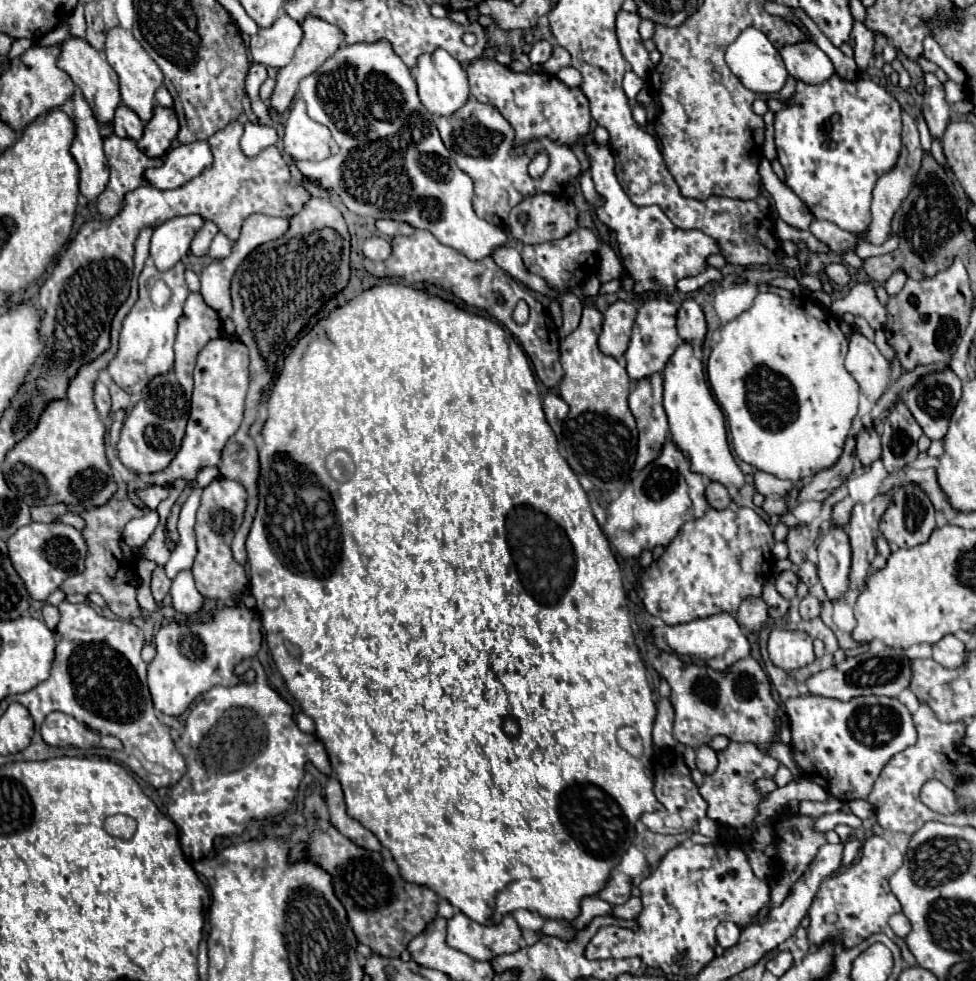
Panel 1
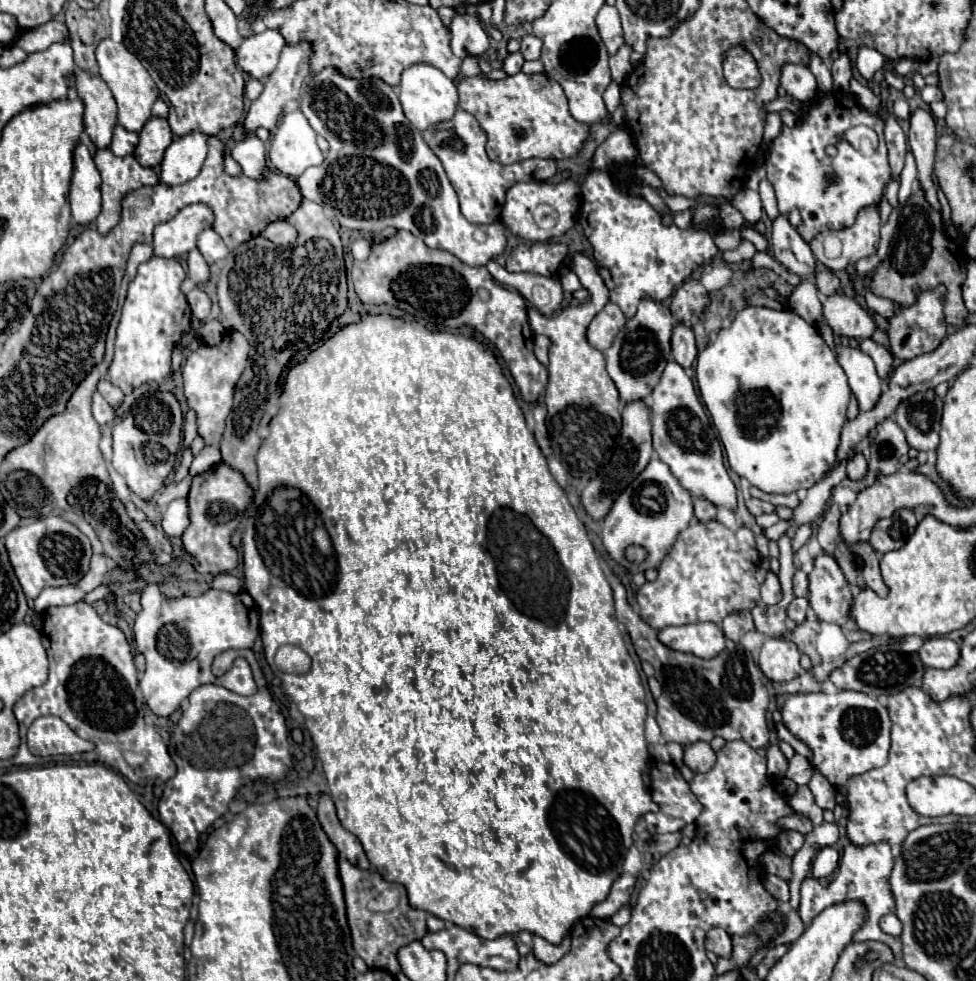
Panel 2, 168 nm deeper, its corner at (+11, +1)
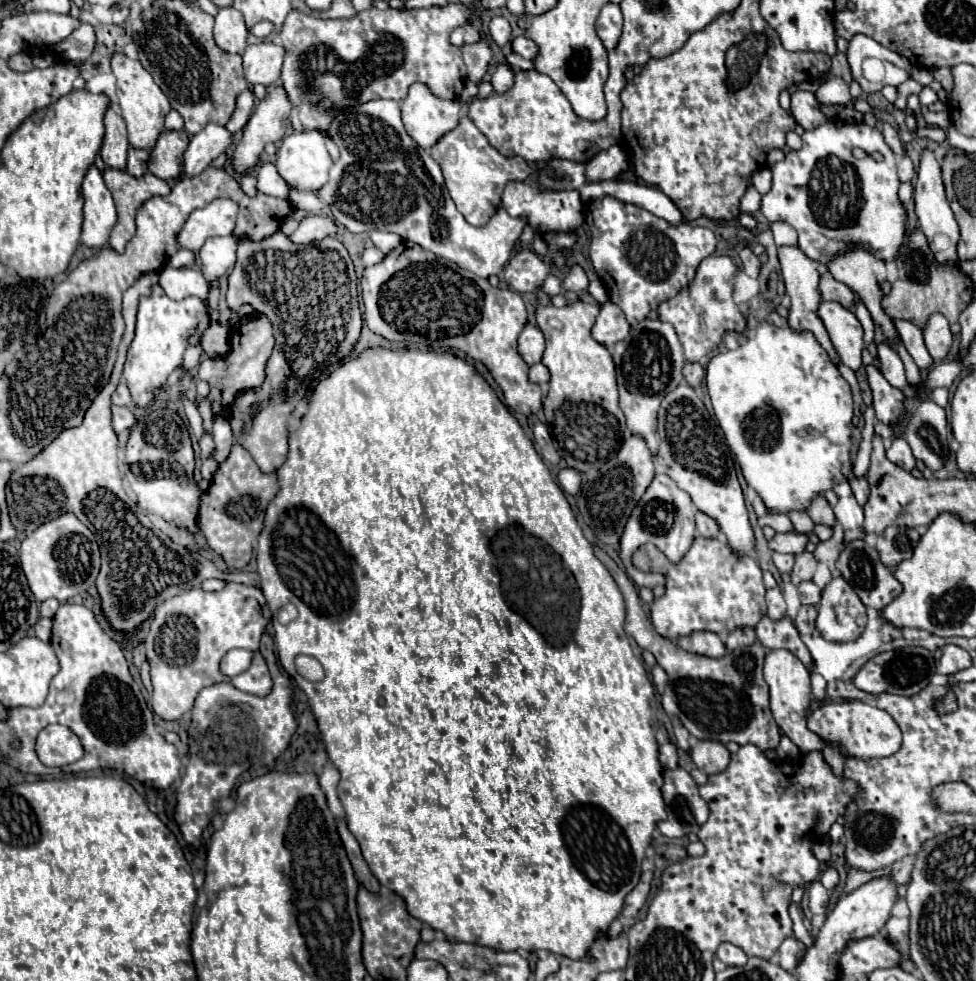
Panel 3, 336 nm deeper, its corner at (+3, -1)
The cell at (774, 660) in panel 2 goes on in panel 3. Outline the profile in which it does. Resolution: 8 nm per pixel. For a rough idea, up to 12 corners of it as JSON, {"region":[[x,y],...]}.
{"region":[[788,649],[766,653],[772,715],[802,755],[824,741],[806,727],[810,671]]}

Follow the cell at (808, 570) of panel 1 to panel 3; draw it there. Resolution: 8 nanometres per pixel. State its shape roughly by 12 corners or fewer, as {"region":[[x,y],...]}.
{"region":[[814,581],[798,585],[804,605],[820,603],[820,587]]}

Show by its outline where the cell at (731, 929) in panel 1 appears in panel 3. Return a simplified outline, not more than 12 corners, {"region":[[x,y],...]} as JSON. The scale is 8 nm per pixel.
{"region":[[722,943],[716,957],[726,965],[744,965],[746,953],[732,943]]}

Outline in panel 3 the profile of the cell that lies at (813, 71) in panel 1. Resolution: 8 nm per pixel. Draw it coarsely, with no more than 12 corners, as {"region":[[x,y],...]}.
{"region":[[794,91],[790,111],[806,131],[826,117],[810,91]]}

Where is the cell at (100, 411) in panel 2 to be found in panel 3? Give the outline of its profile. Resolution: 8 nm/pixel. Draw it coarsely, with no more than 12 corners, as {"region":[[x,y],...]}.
{"region":[[112,405],[116,433],[130,429],[136,419],[128,407]]}

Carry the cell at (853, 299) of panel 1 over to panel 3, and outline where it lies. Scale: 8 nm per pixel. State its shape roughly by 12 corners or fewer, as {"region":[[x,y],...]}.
{"region":[[822,301],[818,315],[840,355],[856,371],[862,365],[864,329],[836,301]]}

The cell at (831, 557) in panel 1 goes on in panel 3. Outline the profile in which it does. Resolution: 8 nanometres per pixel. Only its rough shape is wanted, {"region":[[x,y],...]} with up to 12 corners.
{"region":[[842,575],[822,591],[822,637],[852,641],[864,631],[866,605]]}

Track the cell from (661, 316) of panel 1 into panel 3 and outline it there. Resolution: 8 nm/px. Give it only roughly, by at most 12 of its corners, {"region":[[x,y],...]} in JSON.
{"region":[[644,319],[616,343],[620,409],[652,455],[660,401],[684,381],[672,323]]}

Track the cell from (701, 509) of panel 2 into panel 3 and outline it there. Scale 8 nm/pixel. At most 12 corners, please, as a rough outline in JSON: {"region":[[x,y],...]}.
{"region":[[696,513],[696,529],[702,537],[718,537],[718,523],[710,515]]}

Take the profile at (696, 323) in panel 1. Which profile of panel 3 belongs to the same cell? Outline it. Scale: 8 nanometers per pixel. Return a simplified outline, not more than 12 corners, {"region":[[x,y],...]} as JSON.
{"region":[[686,363],[684,377],[690,387],[700,387],[704,369],[700,363]]}

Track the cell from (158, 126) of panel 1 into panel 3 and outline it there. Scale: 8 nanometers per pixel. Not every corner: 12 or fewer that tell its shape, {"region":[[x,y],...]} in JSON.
{"region":[[162,131],[150,149],[148,171],[182,175],[186,131]]}

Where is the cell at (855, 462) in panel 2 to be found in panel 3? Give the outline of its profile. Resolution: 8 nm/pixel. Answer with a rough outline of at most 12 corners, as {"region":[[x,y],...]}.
{"region":[[852,475],[850,487],[860,505],[868,499],[868,479]]}

